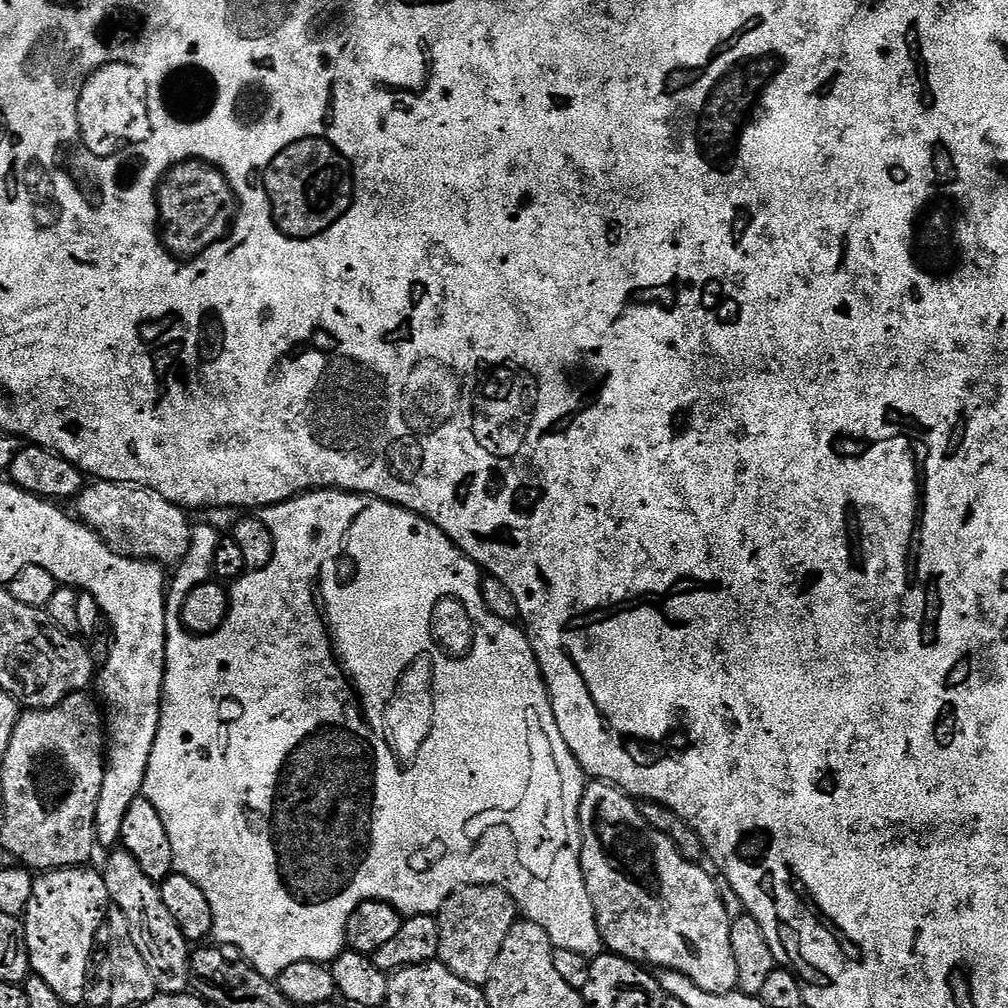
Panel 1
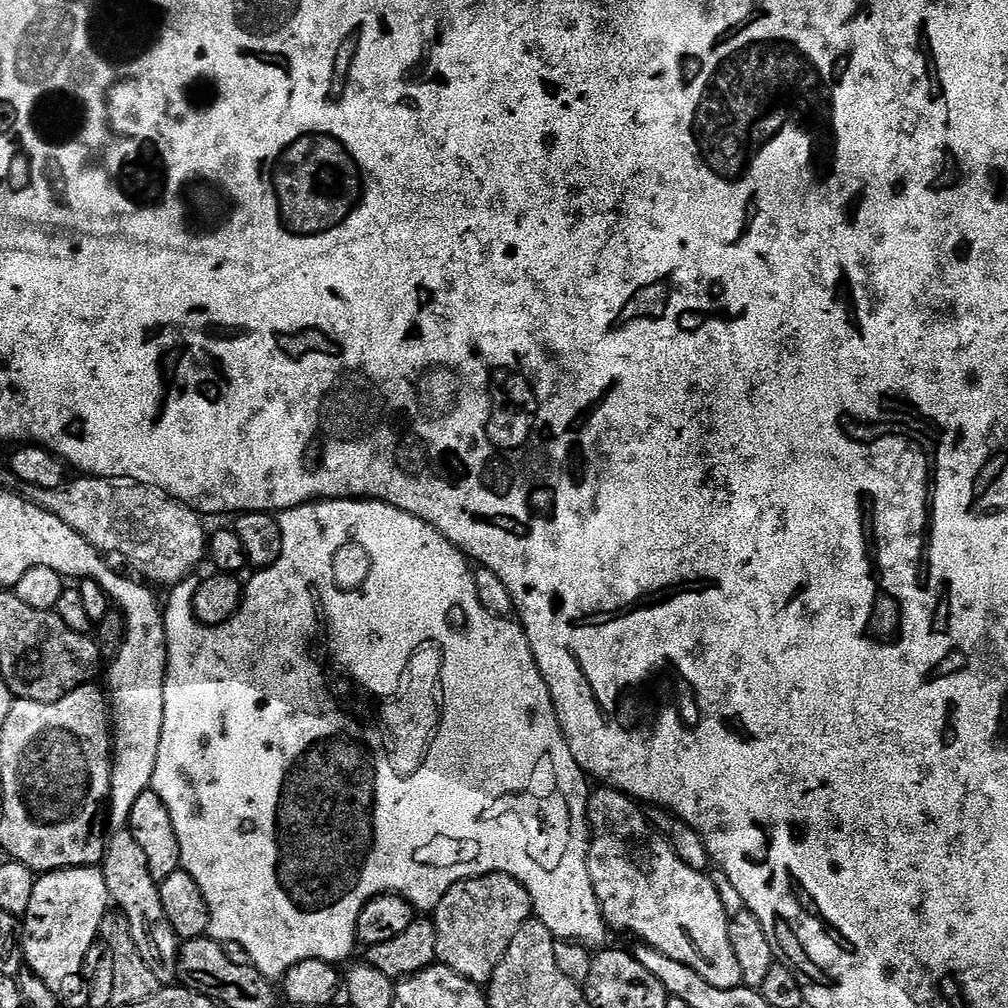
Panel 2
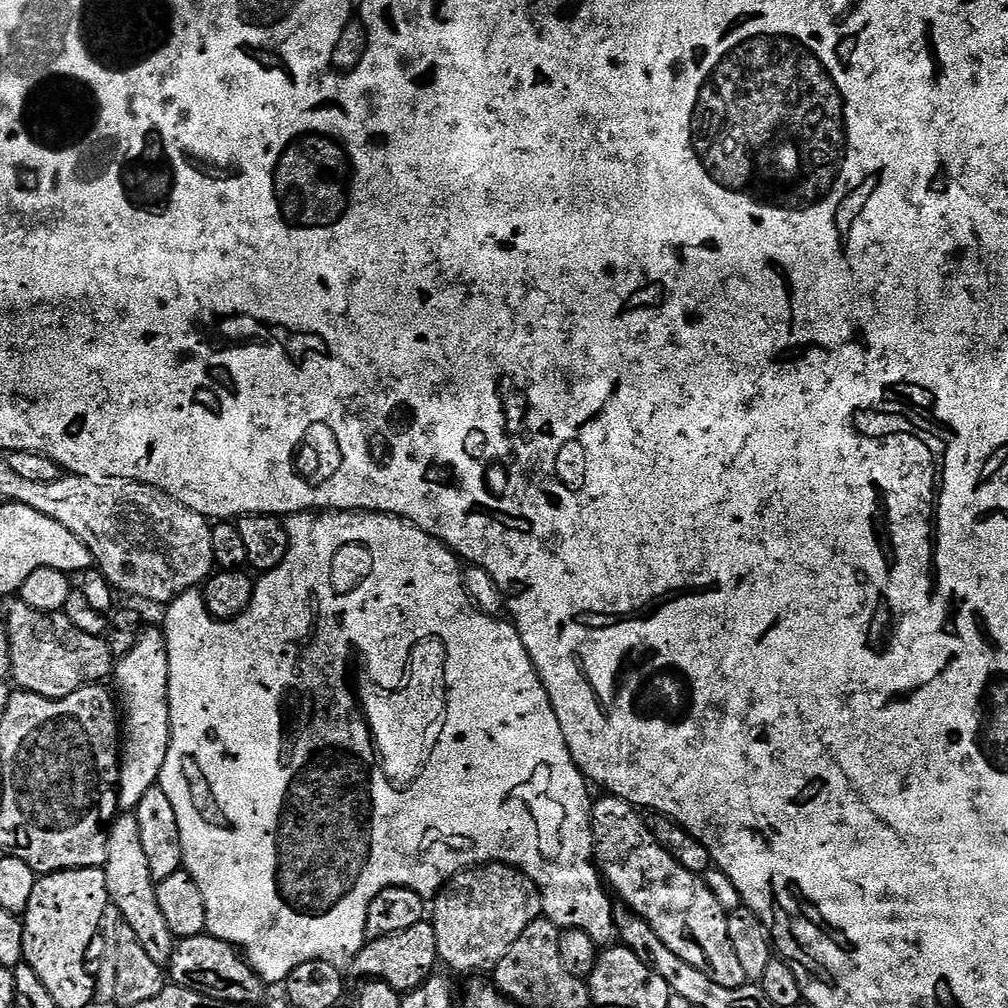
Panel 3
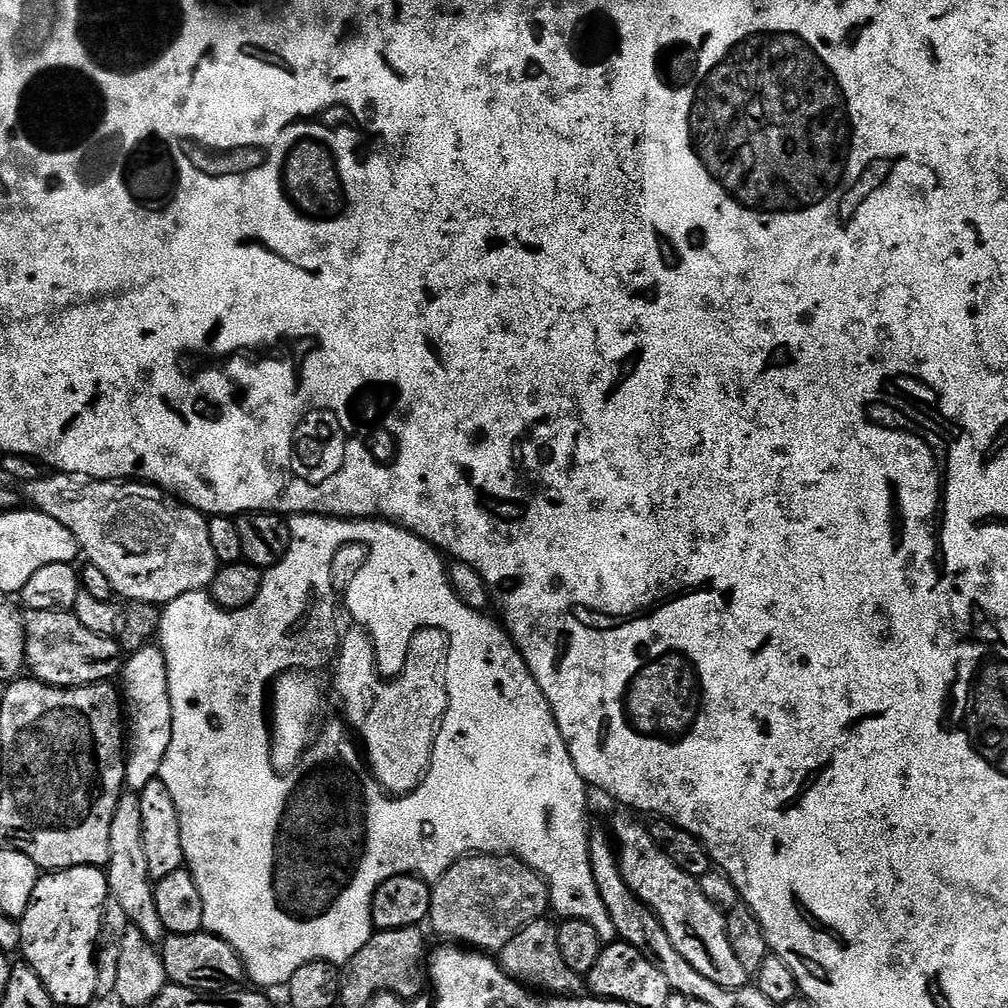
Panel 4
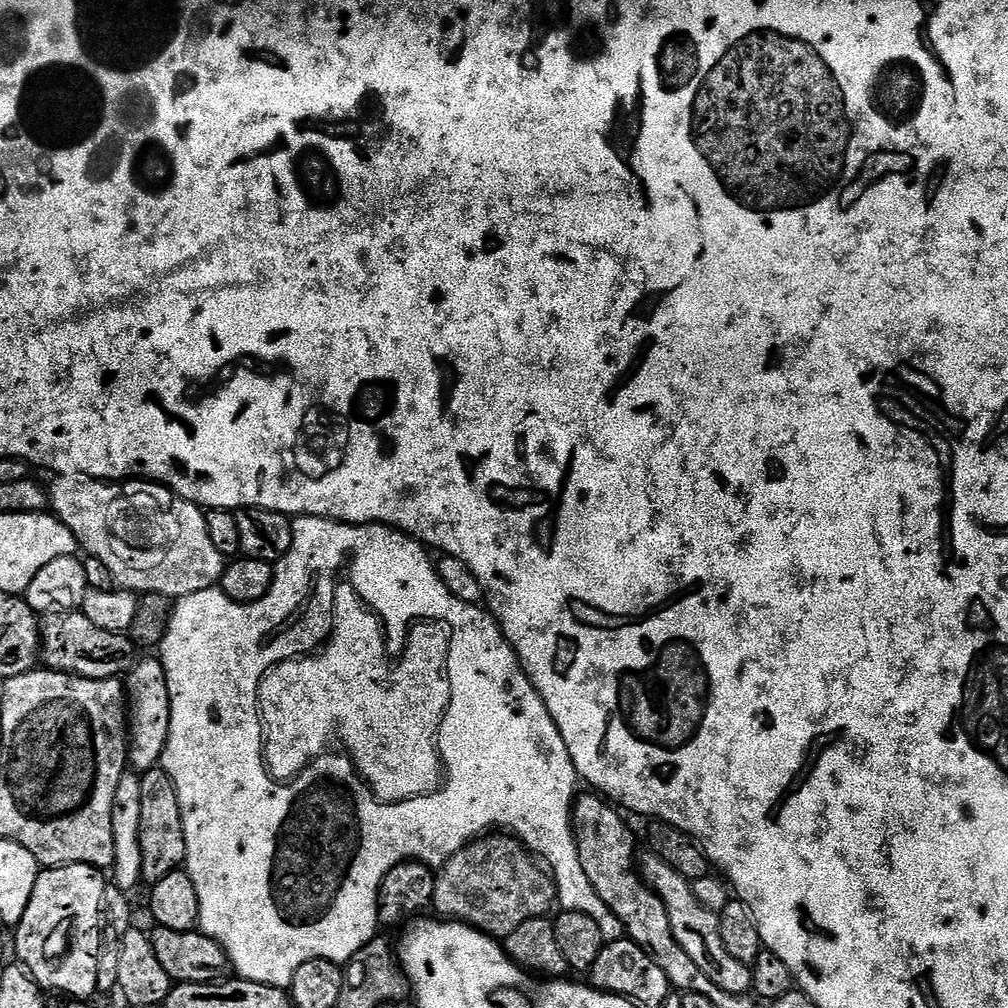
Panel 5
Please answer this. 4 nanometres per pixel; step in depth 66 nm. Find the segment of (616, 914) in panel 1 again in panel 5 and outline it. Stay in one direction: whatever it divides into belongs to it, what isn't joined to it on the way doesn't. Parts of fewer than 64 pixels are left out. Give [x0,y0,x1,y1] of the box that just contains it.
[638,855,752,996]

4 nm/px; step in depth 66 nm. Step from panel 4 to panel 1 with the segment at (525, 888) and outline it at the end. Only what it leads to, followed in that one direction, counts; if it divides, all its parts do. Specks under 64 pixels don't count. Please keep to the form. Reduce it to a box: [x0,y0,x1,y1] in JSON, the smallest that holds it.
[440,884,518,986]

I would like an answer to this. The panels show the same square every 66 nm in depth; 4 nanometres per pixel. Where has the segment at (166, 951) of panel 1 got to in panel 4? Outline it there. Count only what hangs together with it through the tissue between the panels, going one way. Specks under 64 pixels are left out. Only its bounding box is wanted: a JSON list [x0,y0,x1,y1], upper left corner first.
[106,791,165,942]

